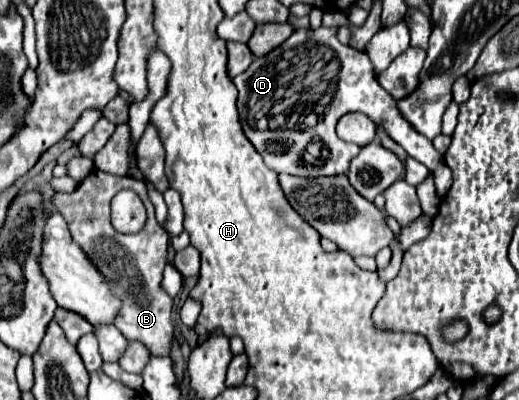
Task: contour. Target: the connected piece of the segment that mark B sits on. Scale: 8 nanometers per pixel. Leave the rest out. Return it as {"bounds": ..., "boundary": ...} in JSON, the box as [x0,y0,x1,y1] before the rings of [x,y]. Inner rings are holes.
{"bounds":[53,169,175,355],"boundary":[[[95,169],[79,183],[73,193],[57,193],[53,197],[53,205],[67,219],[73,239],[91,255],[99,271],[103,271],[103,275],[111,281],[115,295],[121,295],[123,311],[119,319],[115,319],[115,327],[129,341],[141,341],[151,351],[151,355],[169,355],[175,339],[175,325],[171,319],[173,299],[161,289],[161,277],[167,265],[169,235],[159,227],[155,219],[155,207],[147,195],[145,183],[133,177],[115,177]],[[121,189],[135,191],[147,207],[147,225],[137,235],[117,233],[109,221],[111,199]]]}

